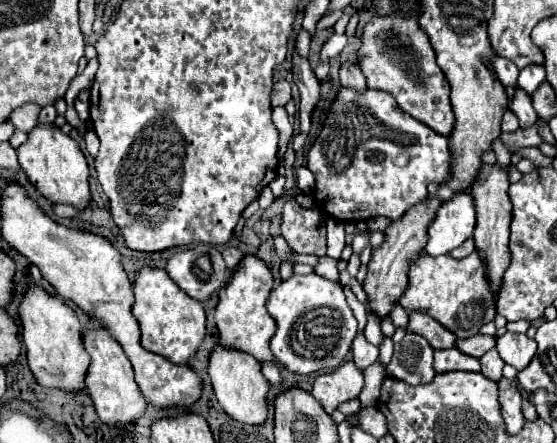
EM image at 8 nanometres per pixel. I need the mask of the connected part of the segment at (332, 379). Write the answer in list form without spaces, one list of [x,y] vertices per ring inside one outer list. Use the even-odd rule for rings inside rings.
[[[346,361],[332,371],[320,373],[314,381],[312,395],[324,405],[326,413],[332,415],[332,411],[340,403],[358,397],[362,387],[364,387],[362,371],[354,365],[354,361]]]

